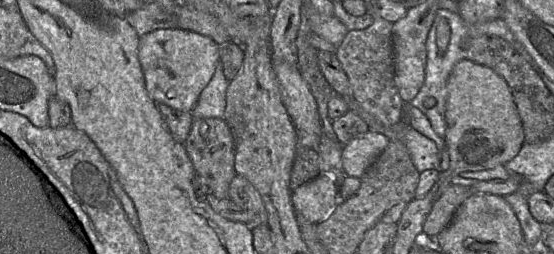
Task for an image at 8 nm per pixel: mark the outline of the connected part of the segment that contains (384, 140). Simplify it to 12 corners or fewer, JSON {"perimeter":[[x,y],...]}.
{"perimeter":[[368,130],[343,145],[345,175],[360,179],[388,144]]}

